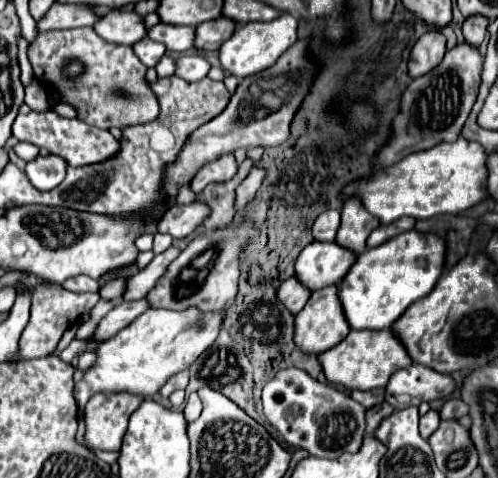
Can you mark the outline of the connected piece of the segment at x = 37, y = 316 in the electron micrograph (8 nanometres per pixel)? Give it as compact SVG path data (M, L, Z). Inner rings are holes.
M40 285L32 288L32 310L30 319L20 336L18 352L22 358L42 358L54 352L58 340L62 338L64 330L68 330L72 324L76 324L82 314L90 312L94 304L100 300L100 294L76 294L70 290L64 290L60 285Z

